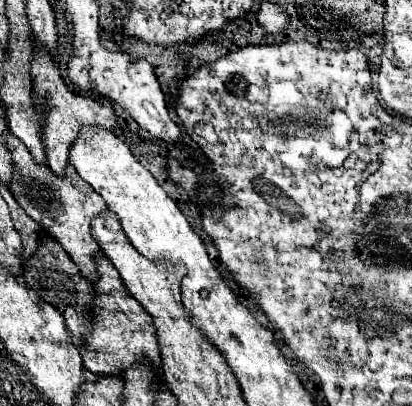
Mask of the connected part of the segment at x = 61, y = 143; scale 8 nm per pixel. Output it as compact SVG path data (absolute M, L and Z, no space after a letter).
M35 48L35 58L33 58L33 82L35 82L35 92L39 94L39 104L47 104L49 112L47 112L47 124L45 124L45 146L47 146L47 162L49 168L57 174L57 176L65 176L65 166L69 162L69 152L73 148L73 142L77 140L77 136L81 134L83 126L101 126L109 132L117 132L119 122L117 116L111 108L109 100L95 100L89 96L81 96L79 92L71 92L69 88L65 88L63 78L59 76L59 70L55 66L55 62L47 56L45 50Z

